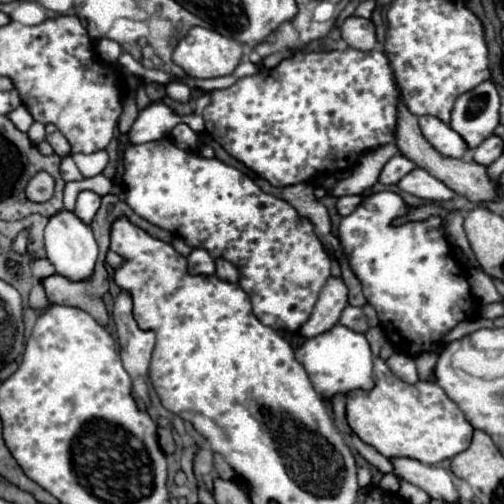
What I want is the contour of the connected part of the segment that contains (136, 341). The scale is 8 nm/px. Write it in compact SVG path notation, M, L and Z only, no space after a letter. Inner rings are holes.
M121 291L115 297L113 319L115 319L115 327L117 327L123 367L125 367L125 371L129 371L129 375L133 379L133 395L135 395L139 407L145 409L149 403L147 373L149 373L151 351L155 347L155 333L143 331L137 325L135 317L133 317L133 299L131 299L129 291Z

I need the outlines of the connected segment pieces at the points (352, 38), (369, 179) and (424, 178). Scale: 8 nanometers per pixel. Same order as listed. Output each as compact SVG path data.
M351 15L341 25L341 37L353 49L371 51L375 47L375 43L377 43L375 23L371 19L363 19L363 17Z
M387 143L385 147L377 147L373 151L367 151L359 165L355 167L355 171L347 177L347 179L341 179L335 189L331 189L331 195L335 197L343 197L343 195L357 195L357 193L365 193L367 189L371 189L377 179L379 179L379 173L381 169L385 167L385 163L397 155L399 149L395 143Z
M413 169L409 175L405 175L399 183L401 191L407 191L411 195L417 195L421 199L431 199L431 201L449 201L455 197L455 191L451 191L445 183L429 175L425 169Z

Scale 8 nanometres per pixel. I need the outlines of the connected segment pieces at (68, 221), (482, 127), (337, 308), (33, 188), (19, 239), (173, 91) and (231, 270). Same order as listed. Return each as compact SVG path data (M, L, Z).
M61 211L61 215L49 219L45 227L45 249L47 249L47 259L55 265L57 273L67 277L69 281L87 281L93 277L97 261L97 243L91 227L81 223L81 219L77 219L75 213Z
M487 79L455 101L449 125L469 143L471 149L475 149L493 135L499 125L499 107L501 97L497 85Z
M329 277L323 285L323 293L319 293L319 299L313 307L313 313L305 327L301 327L301 335L313 337L321 331L329 331L329 327L339 323L341 311L347 307L347 287L341 277Z
M39 171L29 183L27 183L27 195L29 199L33 201L47 201L51 199L53 195L53 187L55 187L55 181L49 173L45 171Z
M23 229L23 231L19 231L19 235L15 237L15 241L13 241L13 245L11 245L11 249L15 251L15 253L21 253L21 255L25 255L27 253L27 241L29 241L29 237L27 237L29 233L27 233L27 229Z
M169 83L167 85L167 95L173 101L181 101L181 103L189 103L191 99L191 89L185 83Z
M217 259L215 261L215 275L221 281L229 281L229 283L237 283L237 279L239 279L237 267L233 267L233 263L229 263L227 259Z

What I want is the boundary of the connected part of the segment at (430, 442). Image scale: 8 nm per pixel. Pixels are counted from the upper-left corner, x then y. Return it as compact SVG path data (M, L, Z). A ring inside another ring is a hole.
M379 327L369 329L365 335L375 355L375 387L371 391L351 391L347 395L347 423L351 425L351 429L385 457L401 455L417 459L425 465L435 465L465 451L471 445L475 431L465 413L445 395L445 391L437 383L417 381L409 385L395 377L389 371L387 363L379 359L379 349L385 343L385 335Z

